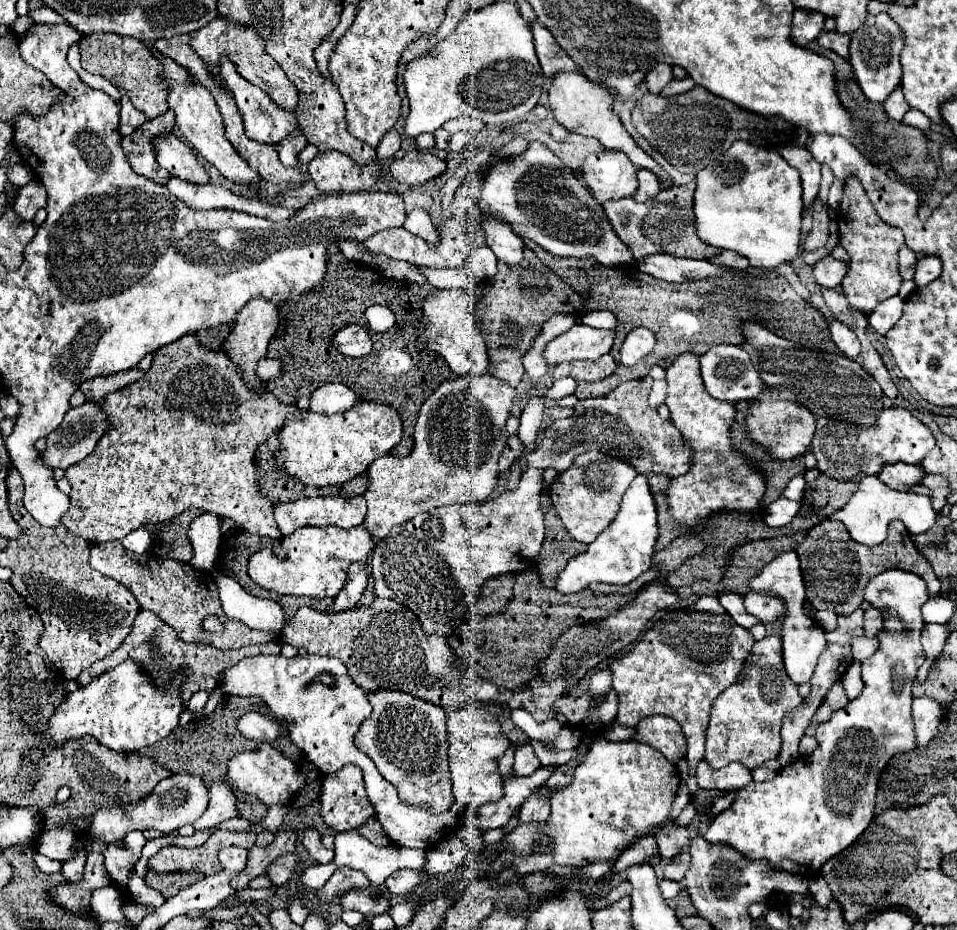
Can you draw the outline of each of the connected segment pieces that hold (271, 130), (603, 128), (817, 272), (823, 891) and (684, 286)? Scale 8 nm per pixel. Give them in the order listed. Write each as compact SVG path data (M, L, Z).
M221 59L219 63L219 69L221 69L221 77L225 79L225 85L231 89L233 97L235 97L235 103L241 111L241 117L243 117L243 123L245 123L245 133L257 141L257 143L265 143L265 145L279 145L291 131L297 129L297 119L295 119L295 113L293 111L283 111L279 109L269 97L265 91L261 91L259 87L247 83L241 79L241 75L237 75L235 67L231 65L229 59Z
M559 73L555 75L555 79L549 83L549 101L551 101L551 111L555 115L555 119L565 127L569 129L571 133L579 133L579 135L585 135L585 137L595 137L599 143L603 143L607 149L617 149L617 151L623 151L631 163L639 169L649 169L653 171L659 181L669 187L671 185L671 177L633 141L633 137L623 129L617 113L613 111L613 95L611 91L591 83L589 79L585 79L583 75L577 75L577 73Z
M825 257L823 261L819 261L813 267L813 277L817 281L817 285L827 287L827 289L835 289L841 285L843 277L847 273L847 265L833 259L833 257Z
M817 875L815 879L811 879L811 895L813 895L813 899L815 899L821 907L827 907L829 901L833 899L831 889L827 887L827 881L825 881L821 875Z
M523 239L527 247L535 249L535 255L539 261L551 271L555 271L561 279L567 281L567 285L573 291L581 291L585 295L585 303L589 309L607 309L617 317L615 327L615 343L611 347L611 355L615 361L619 361L619 347L627 333L633 327L645 327L655 333L657 345L651 353L647 353L637 365L623 367L617 363L617 369L611 377L599 379L595 383L577 383L575 395L579 399L587 397L603 397L611 393L619 383L631 381L631 379L643 379L649 373L649 367L661 365L667 369L675 357L681 353L695 353L703 355L713 345L721 343L743 343L743 321L755 321L773 331L775 335L793 341L803 347L821 349L827 353L839 353L835 349L835 343L829 335L829 325L825 323L823 315L813 309L803 297L799 297L791 285L781 277L779 273L761 271L761 273L725 273L719 277L707 277L687 283L667 283L659 281L655 277L649 277L645 273L639 273L635 265L625 267L601 267L599 263L589 263L585 259L565 259L565 257L553 257L541 247L537 247L531 239Z

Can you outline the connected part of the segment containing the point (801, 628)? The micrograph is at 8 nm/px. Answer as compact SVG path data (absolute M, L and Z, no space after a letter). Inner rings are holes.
M801 609L787 611L781 623L783 663L793 683L809 683L819 653L825 649L825 631Z

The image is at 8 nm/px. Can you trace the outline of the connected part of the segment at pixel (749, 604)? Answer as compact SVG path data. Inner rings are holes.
M749 591L745 595L745 609L755 615L761 623L775 623L785 613L785 603L779 597L767 597L761 593Z

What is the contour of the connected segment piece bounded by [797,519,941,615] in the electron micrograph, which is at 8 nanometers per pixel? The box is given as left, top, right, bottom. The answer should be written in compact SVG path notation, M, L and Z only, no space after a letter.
M825 519L807 533L807 539L803 539L803 543L799 543L797 555L801 561L803 581L807 587L807 601L811 601L815 607L823 605L823 609L835 611L837 615L851 615L853 609L857 609L863 603L863 575L877 575L877 571L903 569L919 573L919 577L923 577L927 583L929 597L935 597L941 587L929 561L915 549L911 533L903 527L901 521L893 521L889 525L889 537L879 547L869 549L865 545L851 541L843 523Z

